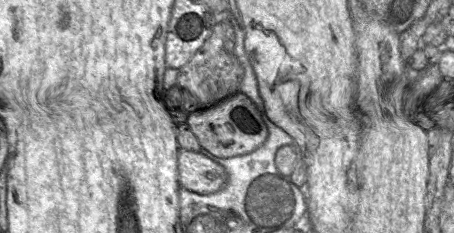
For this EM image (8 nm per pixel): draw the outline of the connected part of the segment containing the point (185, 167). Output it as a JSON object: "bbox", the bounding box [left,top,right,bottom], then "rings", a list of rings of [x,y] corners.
{"bbox":[176,148,228,194],"rings":[[[176,148],[178,182],[181,188],[198,194],[221,190],[228,181],[226,170],[209,158]]]}

